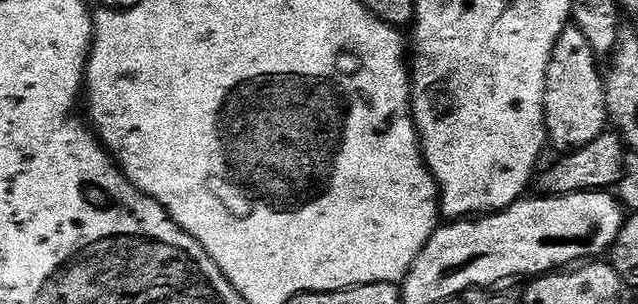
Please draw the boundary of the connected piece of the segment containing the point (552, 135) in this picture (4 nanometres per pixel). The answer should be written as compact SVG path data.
M566 26L550 54L544 93L546 134L549 142L559 147L559 152L569 153L587 147L607 130L606 85L600 67L598 71L598 63L599 56L594 54L592 45L588 45L584 33L576 26Z

